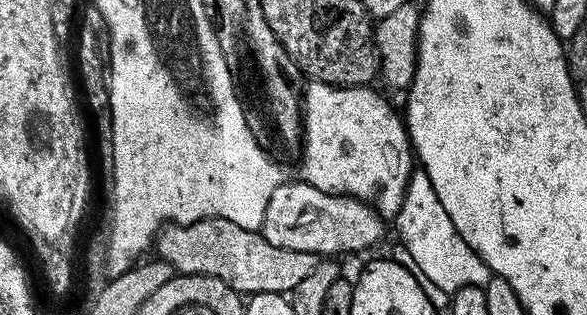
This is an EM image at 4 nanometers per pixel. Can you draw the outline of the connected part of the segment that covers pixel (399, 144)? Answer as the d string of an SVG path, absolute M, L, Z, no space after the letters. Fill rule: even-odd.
M311 82L308 83L308 88L305 87L302 89L301 92L301 111L303 114L303 135L301 137L301 153L303 152L303 176L302 179L306 181L306 183L312 184L313 186L317 186L317 190L321 190L322 192L330 192L332 194L342 194L345 196L353 196L357 200L365 200L368 202L375 202L375 199L378 198L381 203L388 204L391 207L391 210L398 209L399 203L403 201L405 198L405 190L407 189L407 183L409 182L409 178L411 177L413 171L413 149L411 146L411 139L407 137L407 125L405 123L404 117L402 115L399 116L397 113L391 109L391 104L389 101L386 100L383 96L378 96L377 93L374 92L374 87L371 86L364 86L362 88L339 88L336 84L320 84L318 82Z

